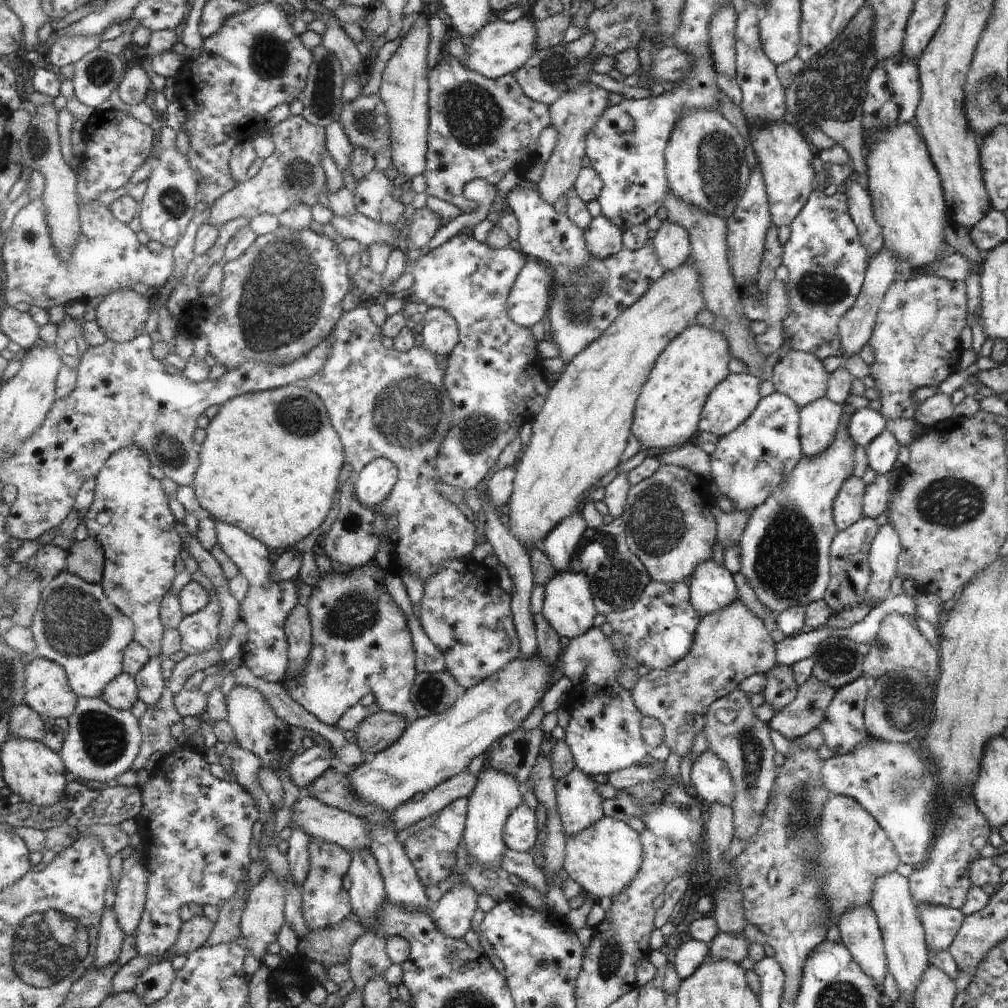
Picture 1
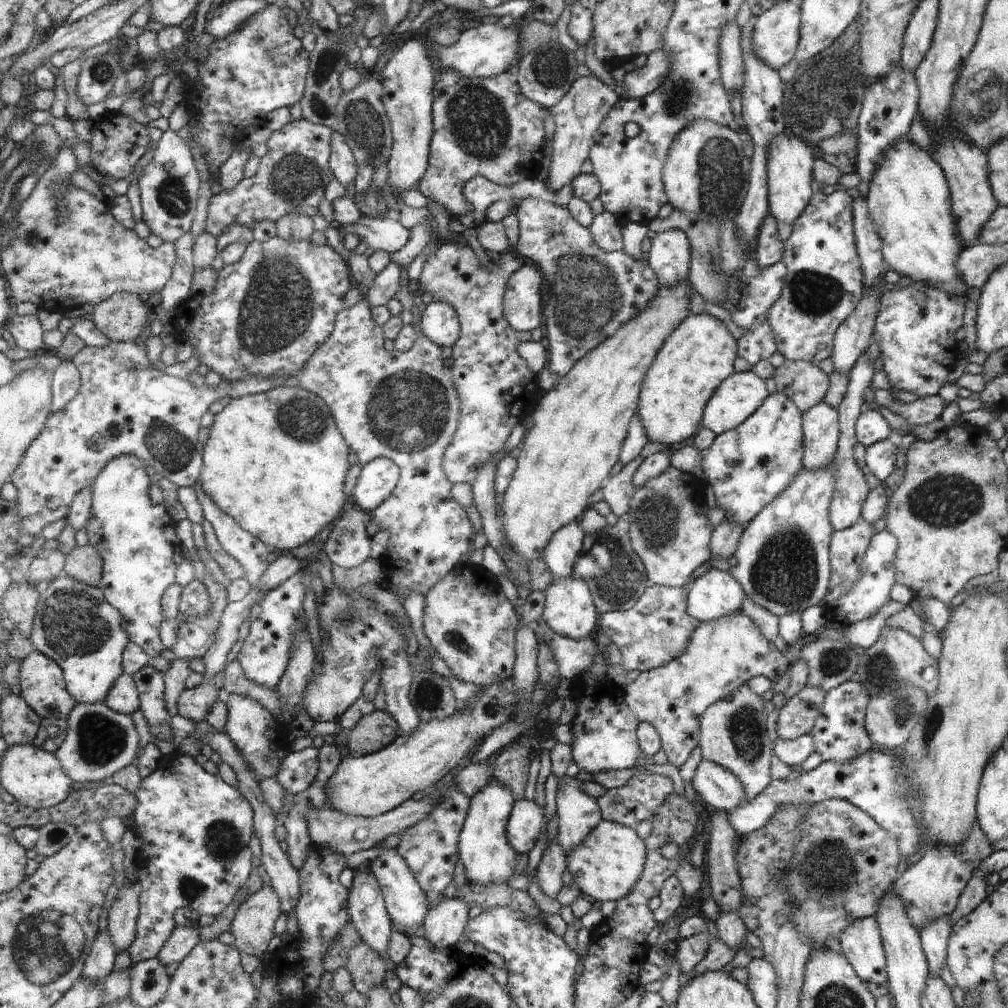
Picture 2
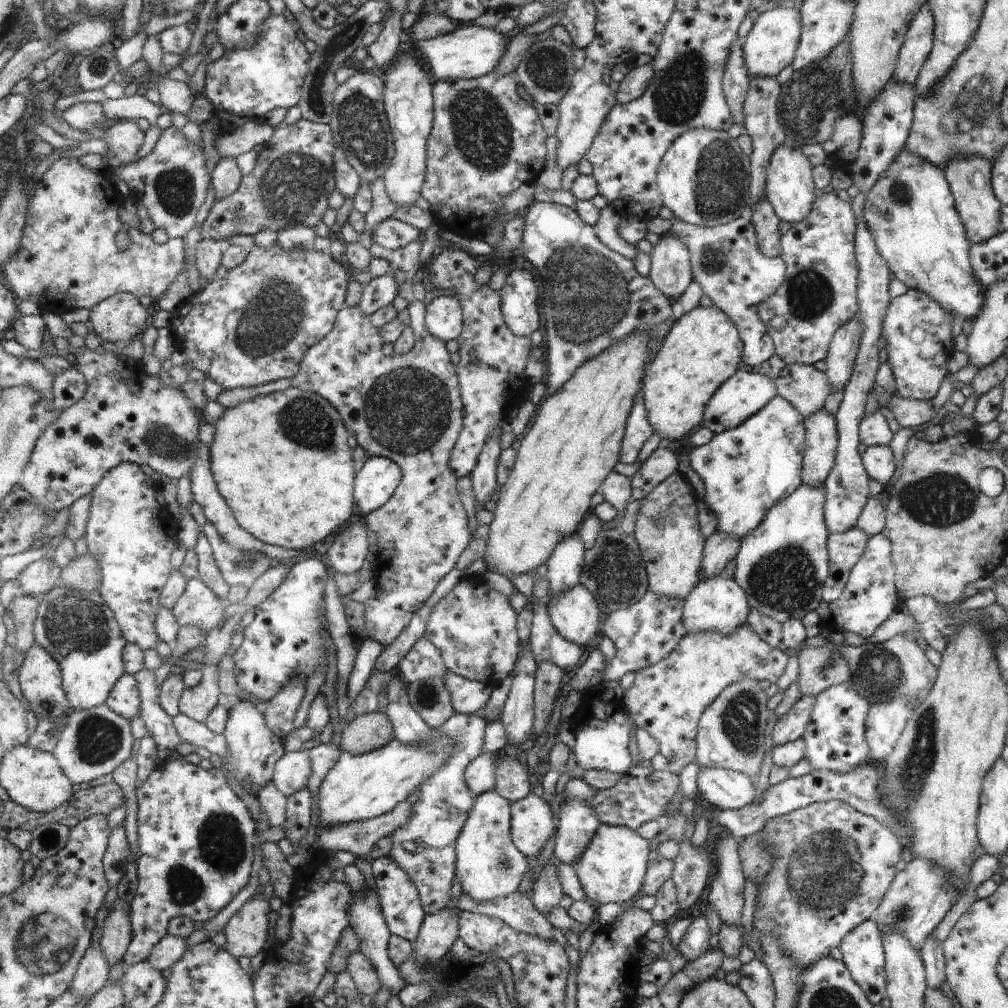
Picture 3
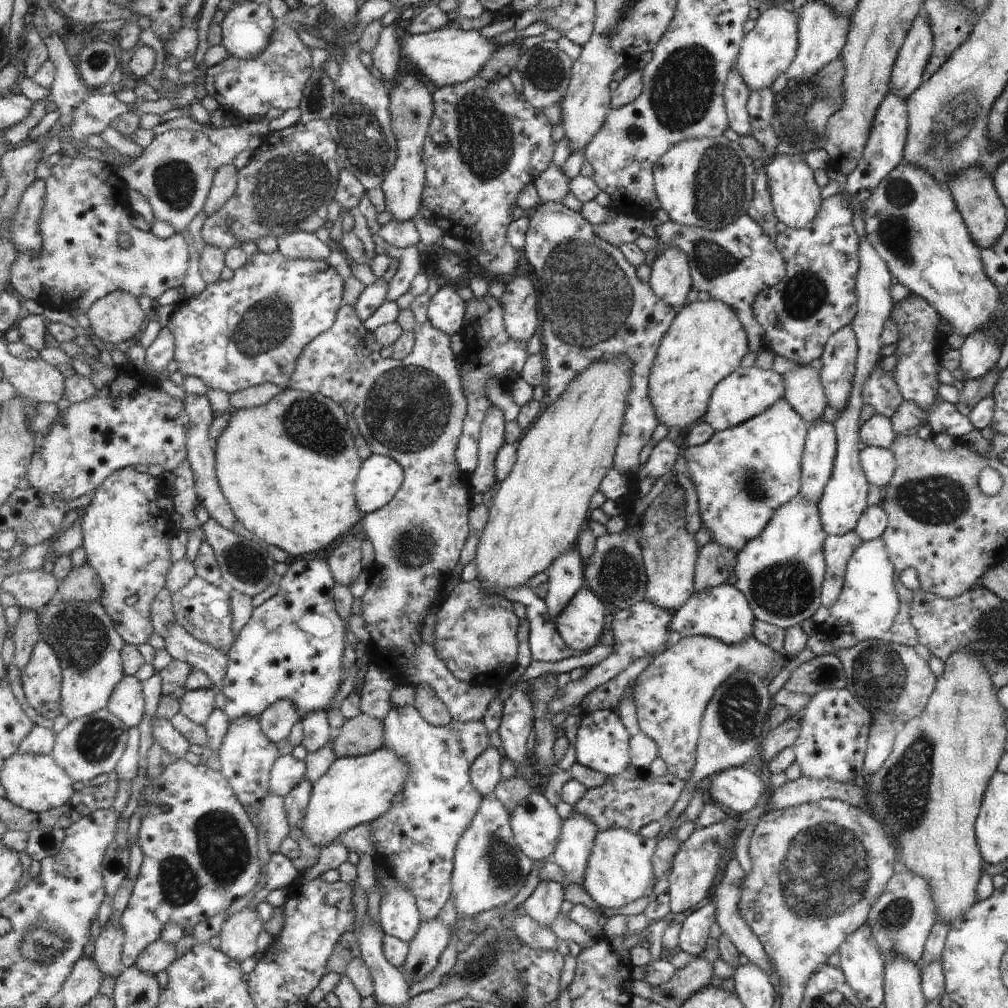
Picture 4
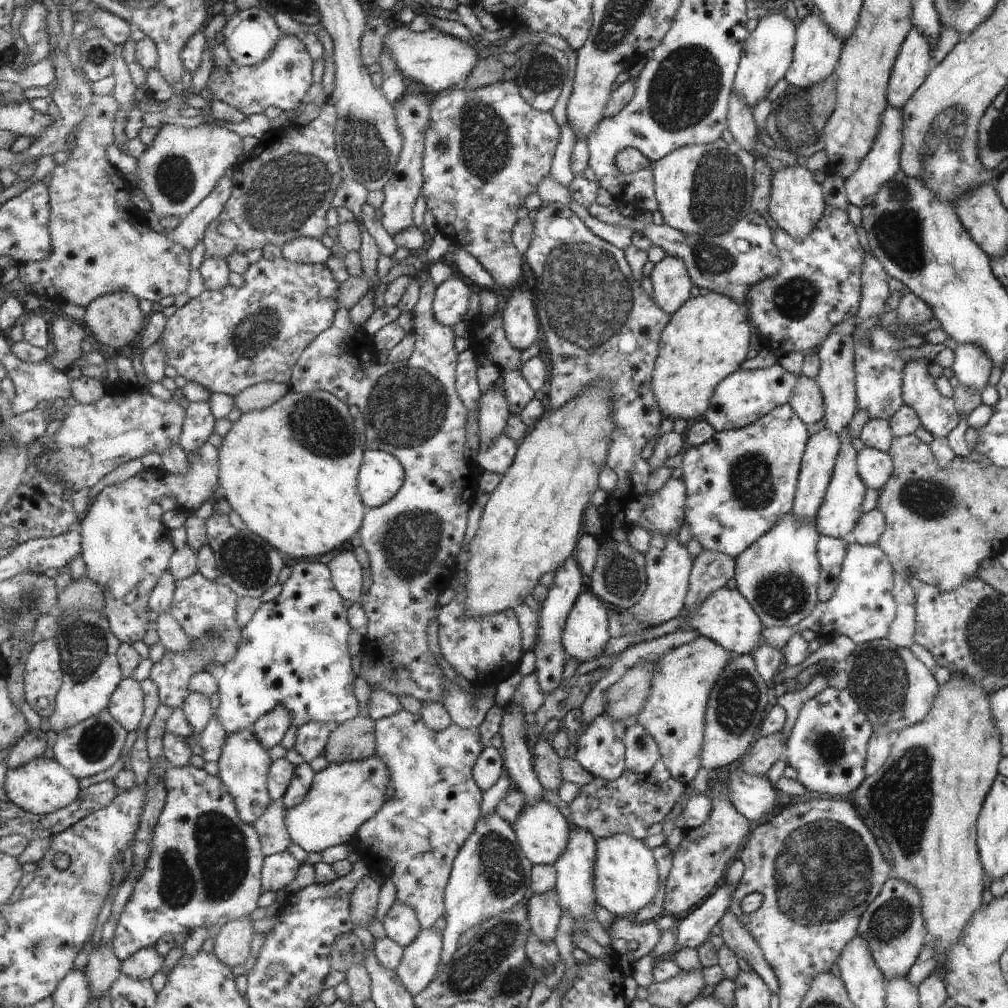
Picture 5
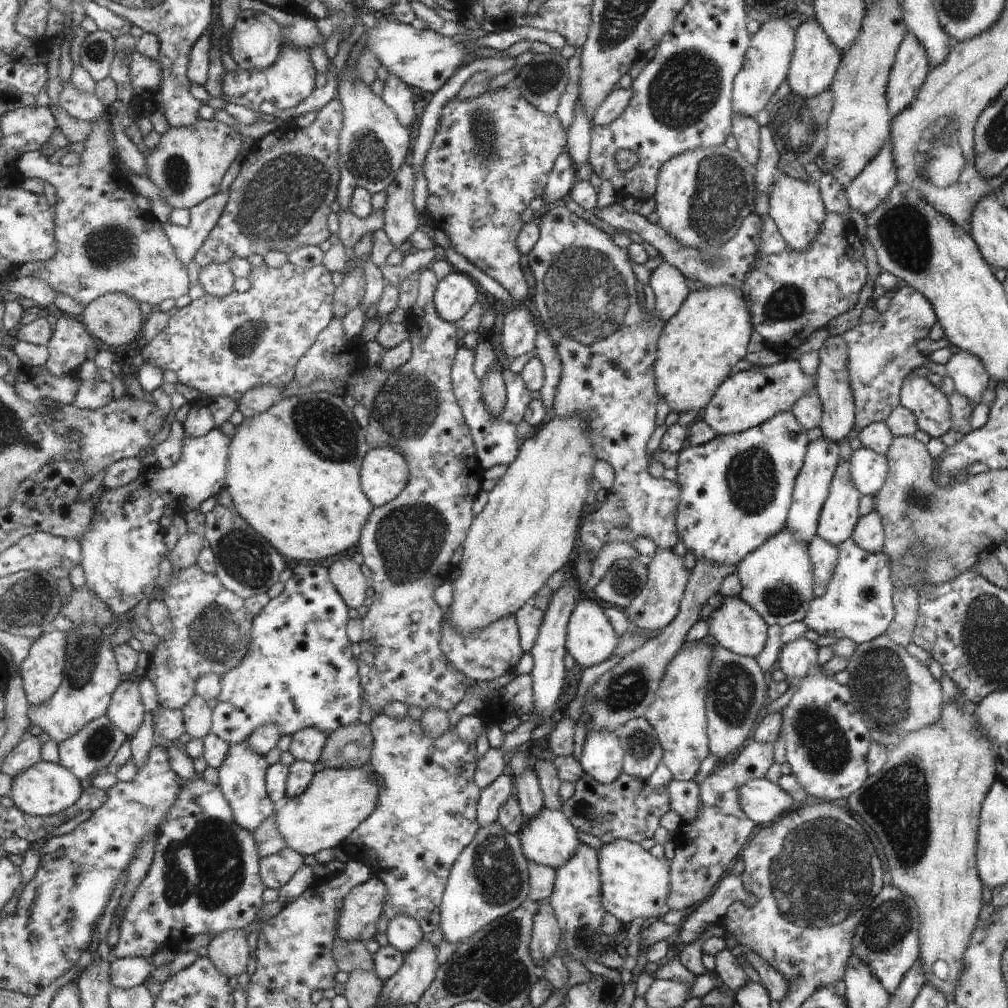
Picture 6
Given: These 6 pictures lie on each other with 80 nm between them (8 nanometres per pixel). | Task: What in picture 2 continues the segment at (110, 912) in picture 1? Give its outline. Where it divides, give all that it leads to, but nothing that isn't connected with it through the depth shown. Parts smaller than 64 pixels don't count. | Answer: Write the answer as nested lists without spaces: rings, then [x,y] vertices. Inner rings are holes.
[[[101,931],[95,942],[93,943],[90,955],[87,957],[83,977],[86,979],[91,979],[96,983],[105,982],[106,978],[114,971],[114,966],[116,963],[116,958],[118,955],[118,948],[116,947],[114,938],[112,934],[107,931]]]

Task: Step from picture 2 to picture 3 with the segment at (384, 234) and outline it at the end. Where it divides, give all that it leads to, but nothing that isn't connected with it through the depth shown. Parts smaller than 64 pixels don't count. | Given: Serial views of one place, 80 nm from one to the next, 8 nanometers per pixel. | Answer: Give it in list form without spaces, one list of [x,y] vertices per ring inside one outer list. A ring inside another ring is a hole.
[[[391,217],[377,224],[372,234],[377,243],[392,251],[399,250],[422,236],[422,230]]]

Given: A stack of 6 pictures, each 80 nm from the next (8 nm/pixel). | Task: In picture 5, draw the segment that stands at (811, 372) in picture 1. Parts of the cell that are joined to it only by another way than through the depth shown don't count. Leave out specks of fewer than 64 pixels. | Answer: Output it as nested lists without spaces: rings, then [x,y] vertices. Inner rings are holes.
[[[797,375],[792,397],[788,401],[791,411],[803,424],[814,424],[824,416],[821,392],[811,378]]]

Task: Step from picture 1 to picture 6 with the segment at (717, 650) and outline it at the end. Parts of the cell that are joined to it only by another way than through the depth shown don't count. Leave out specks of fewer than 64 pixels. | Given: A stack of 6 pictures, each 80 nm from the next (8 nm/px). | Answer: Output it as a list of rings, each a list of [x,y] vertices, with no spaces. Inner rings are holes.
[[[703,642],[682,648],[669,663],[655,700],[644,716],[661,741],[664,750],[662,762],[672,772],[674,779],[681,782],[692,781],[710,755],[706,703],[712,650],[710,644]]]

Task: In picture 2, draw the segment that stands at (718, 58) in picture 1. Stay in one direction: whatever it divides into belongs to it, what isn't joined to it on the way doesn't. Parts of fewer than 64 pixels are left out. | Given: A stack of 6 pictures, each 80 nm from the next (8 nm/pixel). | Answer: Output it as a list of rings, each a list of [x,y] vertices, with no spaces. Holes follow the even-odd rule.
[[[729,21],[720,28],[719,71],[726,92],[740,95],[744,70],[740,51],[740,30],[735,21]]]

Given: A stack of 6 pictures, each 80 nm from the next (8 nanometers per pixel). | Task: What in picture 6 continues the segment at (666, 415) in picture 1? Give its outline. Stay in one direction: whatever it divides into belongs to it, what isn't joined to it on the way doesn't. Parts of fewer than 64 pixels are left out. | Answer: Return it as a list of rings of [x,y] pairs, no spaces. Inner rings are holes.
[[[726,286],[707,287],[698,291],[693,289],[681,310],[664,326],[661,333],[656,366],[656,387],[660,397],[671,411],[687,412],[687,410],[705,410],[713,393],[727,379],[733,364],[737,364],[745,356],[745,346],[749,342],[751,326],[749,326],[748,308],[743,300],[735,296],[735,291]]]

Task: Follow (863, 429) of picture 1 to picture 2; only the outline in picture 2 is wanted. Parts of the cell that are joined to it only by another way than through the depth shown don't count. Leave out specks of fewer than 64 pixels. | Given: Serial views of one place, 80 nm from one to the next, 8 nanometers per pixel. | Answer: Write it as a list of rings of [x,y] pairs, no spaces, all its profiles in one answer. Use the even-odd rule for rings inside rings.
[[[864,408],[855,419],[854,435],[856,442],[864,447],[873,444],[875,441],[893,438],[883,416],[876,409]]]

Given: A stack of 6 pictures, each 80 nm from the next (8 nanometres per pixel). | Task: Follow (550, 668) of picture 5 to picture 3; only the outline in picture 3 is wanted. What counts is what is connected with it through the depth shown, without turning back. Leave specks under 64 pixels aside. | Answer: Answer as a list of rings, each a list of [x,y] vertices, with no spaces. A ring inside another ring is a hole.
[[[578,532],[566,536],[553,549],[552,558],[546,564],[546,577],[552,588],[551,597],[581,584],[586,551]]]

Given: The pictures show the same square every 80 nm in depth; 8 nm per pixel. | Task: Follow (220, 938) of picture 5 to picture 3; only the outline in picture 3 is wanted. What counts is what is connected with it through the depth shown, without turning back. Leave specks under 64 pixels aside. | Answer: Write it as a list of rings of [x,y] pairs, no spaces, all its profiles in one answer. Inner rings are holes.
[[[262,895],[249,899],[229,919],[223,933],[226,936],[224,947],[238,959],[257,956],[266,951],[265,944],[271,932],[271,902]]]

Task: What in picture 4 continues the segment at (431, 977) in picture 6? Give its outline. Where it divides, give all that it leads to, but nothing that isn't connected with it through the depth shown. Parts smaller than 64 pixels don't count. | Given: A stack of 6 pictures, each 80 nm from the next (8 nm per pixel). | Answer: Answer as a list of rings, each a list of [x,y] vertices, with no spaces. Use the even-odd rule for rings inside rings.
[[[439,918],[422,922],[417,937],[410,943],[409,955],[401,968],[411,985],[431,976],[431,972],[439,964],[441,954],[447,950],[451,936],[453,930]]]

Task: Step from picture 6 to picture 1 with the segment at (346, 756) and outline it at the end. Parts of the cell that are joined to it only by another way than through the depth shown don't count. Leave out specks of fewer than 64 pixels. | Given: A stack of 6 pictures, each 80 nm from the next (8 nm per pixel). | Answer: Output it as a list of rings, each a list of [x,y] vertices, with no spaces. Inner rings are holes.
[[[377,711],[369,715],[355,732],[357,744],[370,756],[392,747],[410,727],[404,716],[389,711]]]

